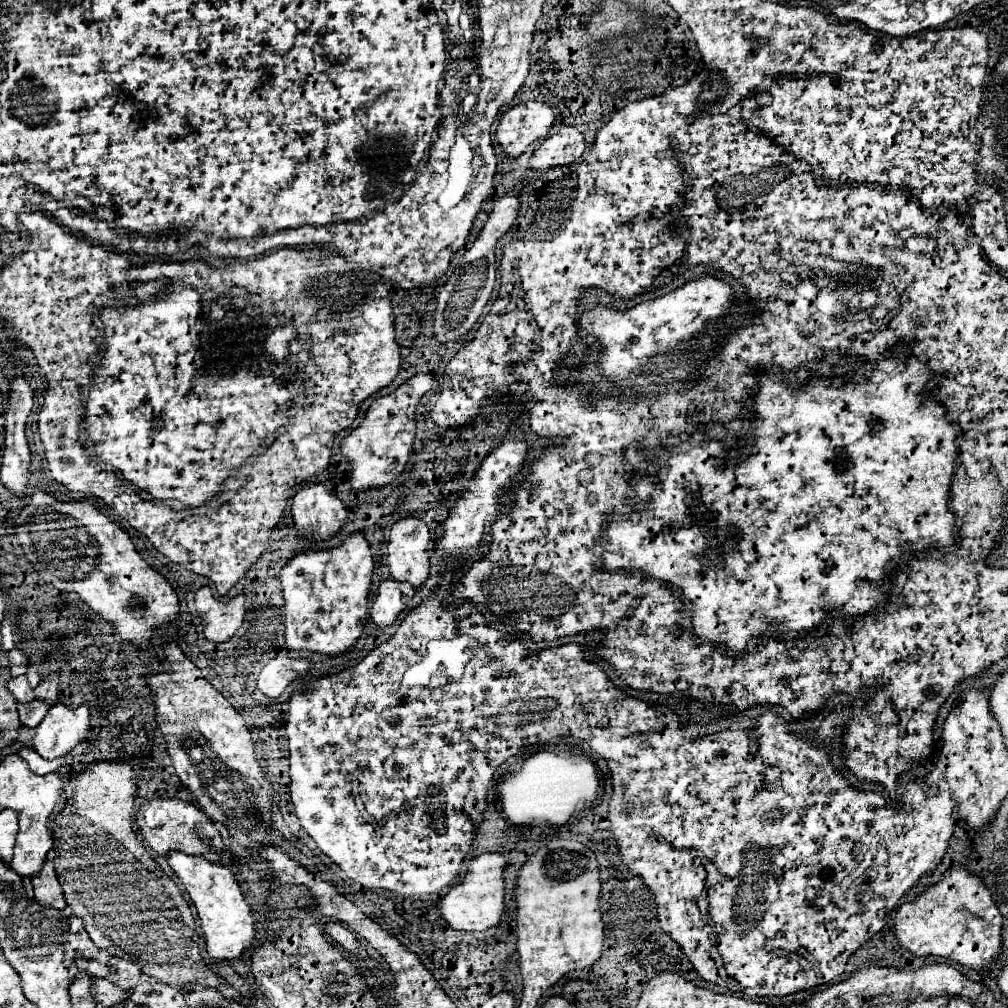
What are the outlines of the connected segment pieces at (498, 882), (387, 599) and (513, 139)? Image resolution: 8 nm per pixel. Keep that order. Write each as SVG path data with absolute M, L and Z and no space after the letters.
M480 853L466 869L466 875L438 901L440 915L452 929L460 931L486 931L498 925L504 911L504 867L506 861L500 853Z
M392 579L382 581L378 595L372 601L372 621L378 629L388 629L400 615L400 611L410 603L414 597L414 587L406 583L396 583Z
M528 101L504 111L496 129L496 141L508 155L518 159L530 143L544 139L554 125L554 111L548 103Z

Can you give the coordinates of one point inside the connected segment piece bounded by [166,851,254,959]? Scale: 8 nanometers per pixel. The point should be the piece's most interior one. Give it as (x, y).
(228, 924)

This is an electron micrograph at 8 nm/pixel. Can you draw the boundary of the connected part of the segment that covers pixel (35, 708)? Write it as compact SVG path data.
M34 701L32 705L18 705L18 715L20 715L20 723L24 725L24 727L36 727L40 721L42 721L42 717L48 713L48 705L44 705L44 703L40 703L40 701Z

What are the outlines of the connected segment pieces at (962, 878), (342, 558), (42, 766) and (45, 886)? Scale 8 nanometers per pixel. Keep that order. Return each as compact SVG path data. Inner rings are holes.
M964 867L952 869L944 881L928 887L916 901L904 903L896 913L896 937L916 957L944 957L974 971L990 969L1002 955L1002 915L990 891Z
M352 533L336 549L304 551L290 559L280 571L286 601L286 647L294 651L314 651L328 657L340 657L352 651L362 635L368 615L372 569L372 549L364 533Z
M24 745L22 749L18 749L16 753L28 763L30 771L36 773L36 775L54 773L64 761L68 761L68 757L58 757L58 759L54 759L54 761L46 761L46 759L42 759L42 757L38 757L38 753L34 753L34 749L30 749L28 745Z
M46 863L42 867L42 873L32 879L32 885L34 885L34 897L42 907L58 911L66 909L66 899L62 895L62 887L58 883L52 863Z

